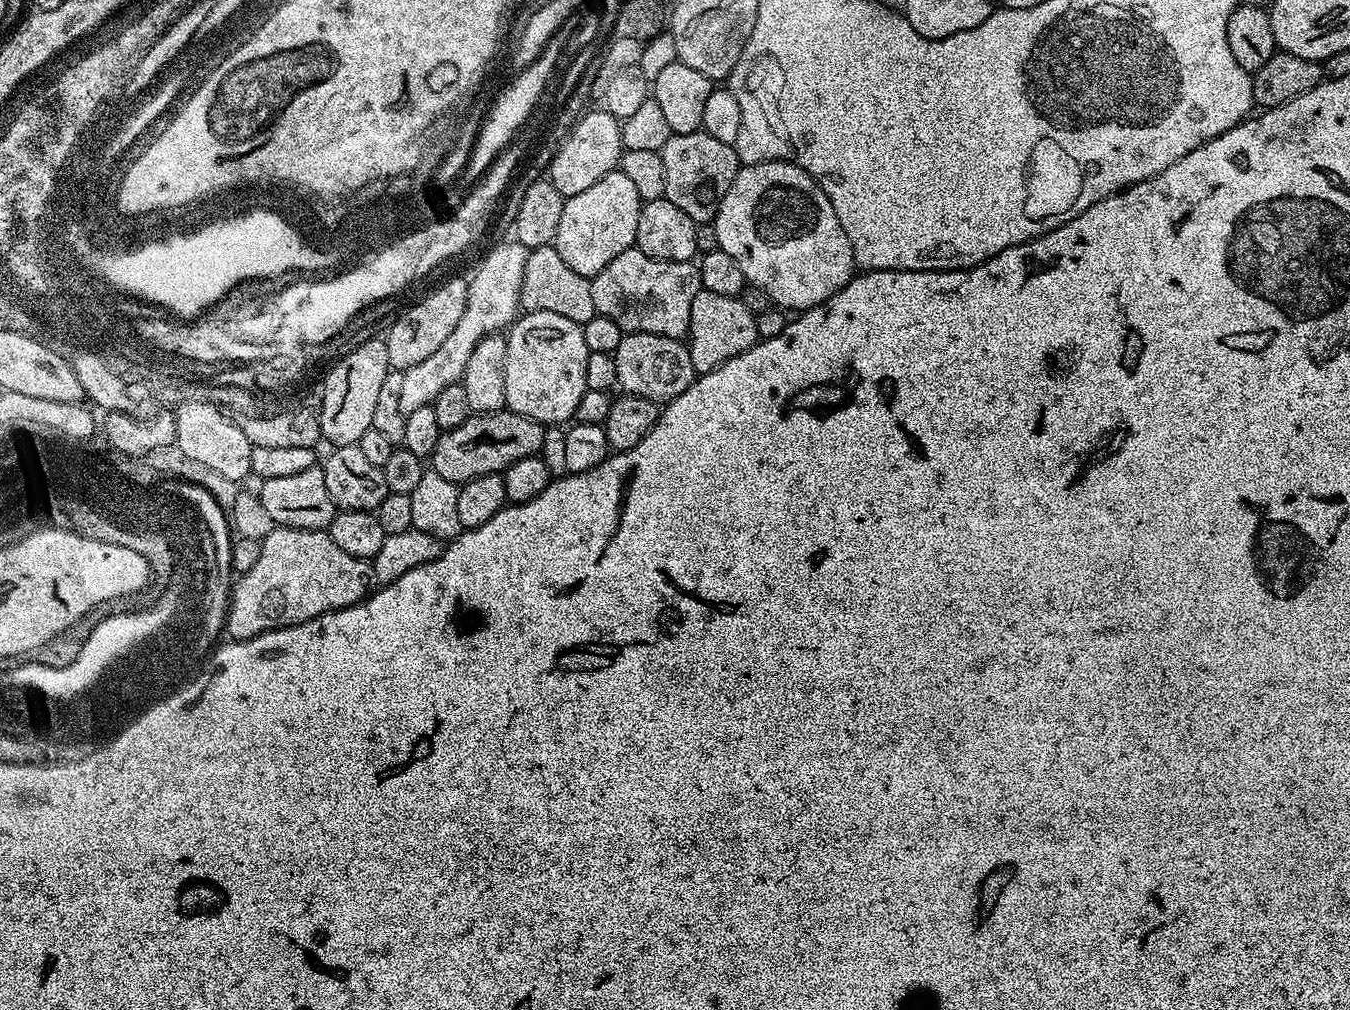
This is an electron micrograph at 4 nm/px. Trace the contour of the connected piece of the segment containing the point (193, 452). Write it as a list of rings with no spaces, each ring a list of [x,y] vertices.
[[[200,400],[193,404],[184,402],[175,412],[176,444],[184,451],[186,459],[209,468],[214,475],[221,476],[224,480],[244,480],[252,476],[250,454],[253,446],[239,423],[235,424],[222,409],[215,408],[212,404],[203,404]]]

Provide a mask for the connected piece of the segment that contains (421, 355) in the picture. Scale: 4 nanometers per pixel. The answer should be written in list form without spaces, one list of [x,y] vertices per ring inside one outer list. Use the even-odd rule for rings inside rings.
[[[448,280],[428,292],[417,304],[412,304],[388,328],[388,336],[383,337],[386,346],[386,358],[389,369],[404,372],[410,366],[418,366],[418,362],[430,358],[442,342],[454,331],[462,319],[462,310],[466,310],[468,297],[468,280]]]

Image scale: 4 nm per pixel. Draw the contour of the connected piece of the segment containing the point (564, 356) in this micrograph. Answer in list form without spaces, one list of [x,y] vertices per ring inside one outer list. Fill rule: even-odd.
[[[524,312],[507,329],[506,342],[506,408],[509,412],[517,412],[534,422],[545,426],[564,426],[575,417],[578,402],[582,402],[582,394],[588,391],[586,386],[586,358],[588,347],[586,338],[582,338],[582,327],[570,322],[570,318],[562,318],[562,314],[549,312]]]

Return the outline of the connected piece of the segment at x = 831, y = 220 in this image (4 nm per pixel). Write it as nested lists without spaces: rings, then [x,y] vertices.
[[[788,160],[741,166],[714,221],[719,248],[738,266],[753,288],[766,290],[773,305],[803,310],[826,304],[852,281],[856,259],[830,206],[830,198],[806,170]]]

